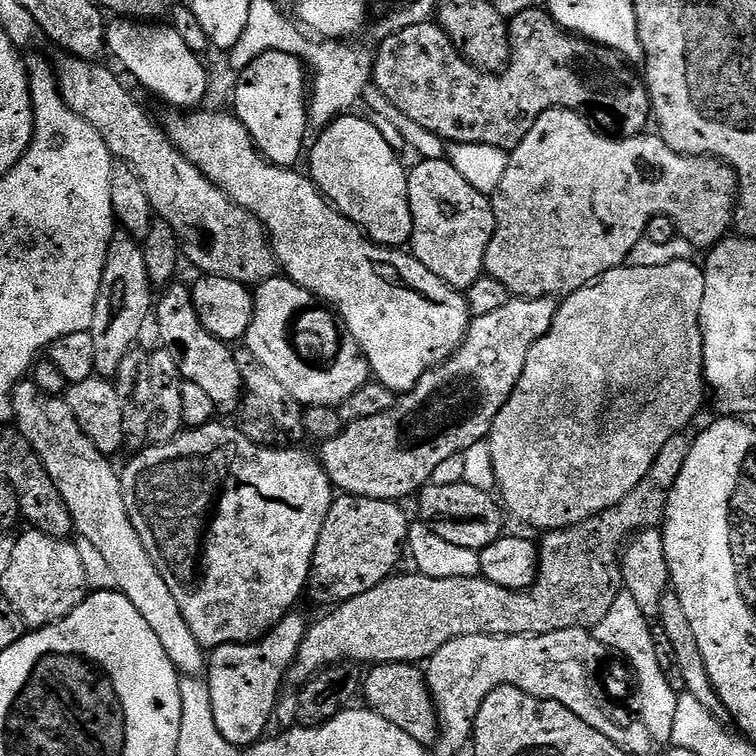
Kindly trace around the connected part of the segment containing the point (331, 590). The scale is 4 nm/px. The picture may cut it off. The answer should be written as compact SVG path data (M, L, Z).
M337 495L326 514L326 522L322 522L322 534L318 534L306 585L307 599L332 606L374 590L378 582L393 575L400 551L405 551L408 542L410 523L410 517L400 508L403 507L394 500Z

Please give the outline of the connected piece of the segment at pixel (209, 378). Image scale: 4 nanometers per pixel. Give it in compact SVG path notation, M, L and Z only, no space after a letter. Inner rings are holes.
M173 282L161 292L164 293L161 296L159 293L154 304L154 315L158 320L163 351L168 352L170 358L174 358L185 380L194 382L194 386L210 394L210 399L216 403L217 409L232 407L235 409L242 400L242 385L233 349L208 332L203 325L202 318L192 301L191 287L187 283L184 285Z

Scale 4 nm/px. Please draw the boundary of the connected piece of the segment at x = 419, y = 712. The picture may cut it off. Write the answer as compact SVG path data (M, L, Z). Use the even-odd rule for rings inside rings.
M377 664L369 667L367 672L362 680L363 703L386 718L386 722L394 722L398 730L406 730L406 734L410 734L410 738L414 738L419 744L435 745L438 735L436 707L425 673L415 664Z

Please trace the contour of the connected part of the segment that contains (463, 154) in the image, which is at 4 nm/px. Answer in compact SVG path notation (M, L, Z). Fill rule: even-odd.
M375 86L365 87L362 100L365 105L368 103L376 111L367 113L366 119L376 127L378 134L382 134L382 138L386 138L386 142L390 142L392 148L403 149L405 140L417 152L417 157L425 160L442 160L446 156L454 166L454 170L458 170L458 174L462 174L462 178L466 178L466 182L470 182L470 186L474 186L474 190L485 194L495 192L498 182L502 182L502 174L506 174L509 158L509 153L505 149L485 144L453 144L447 149L449 152L444 152L446 144L438 134L426 130L426 126L418 126L418 122L414 122L414 118L406 118L406 114L399 112Z

